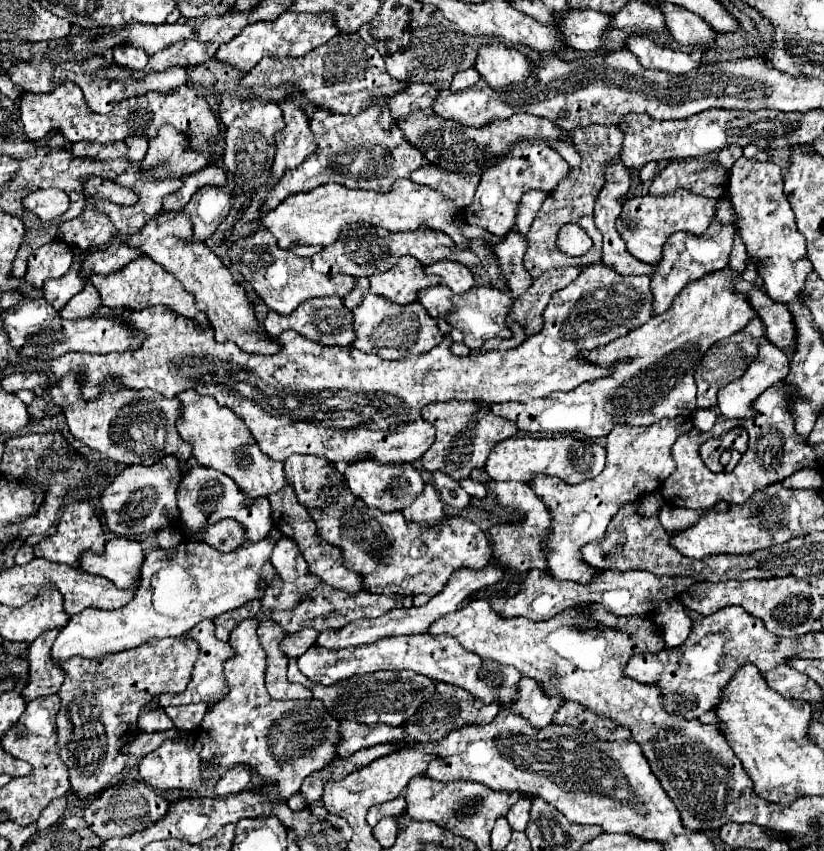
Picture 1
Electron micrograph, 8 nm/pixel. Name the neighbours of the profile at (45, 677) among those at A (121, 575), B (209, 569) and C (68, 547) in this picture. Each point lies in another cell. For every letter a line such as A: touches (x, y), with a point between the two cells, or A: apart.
A: apart
B: touches (52, 646)
C: apart

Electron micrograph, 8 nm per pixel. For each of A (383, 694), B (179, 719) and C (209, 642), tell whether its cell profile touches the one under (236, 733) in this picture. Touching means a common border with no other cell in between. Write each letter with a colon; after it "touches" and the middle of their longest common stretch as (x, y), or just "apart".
A: touches (327, 708)
B: touches (202, 719)
C: touches (224, 674)

